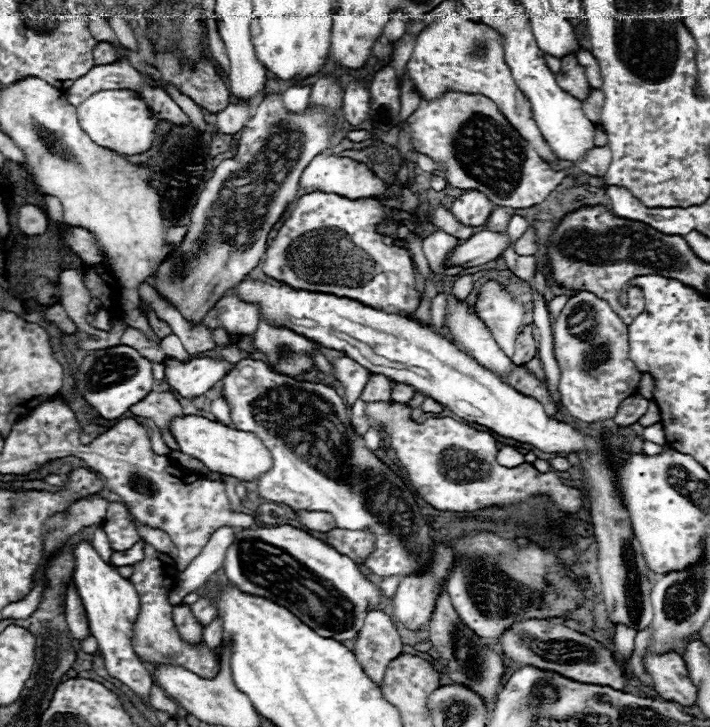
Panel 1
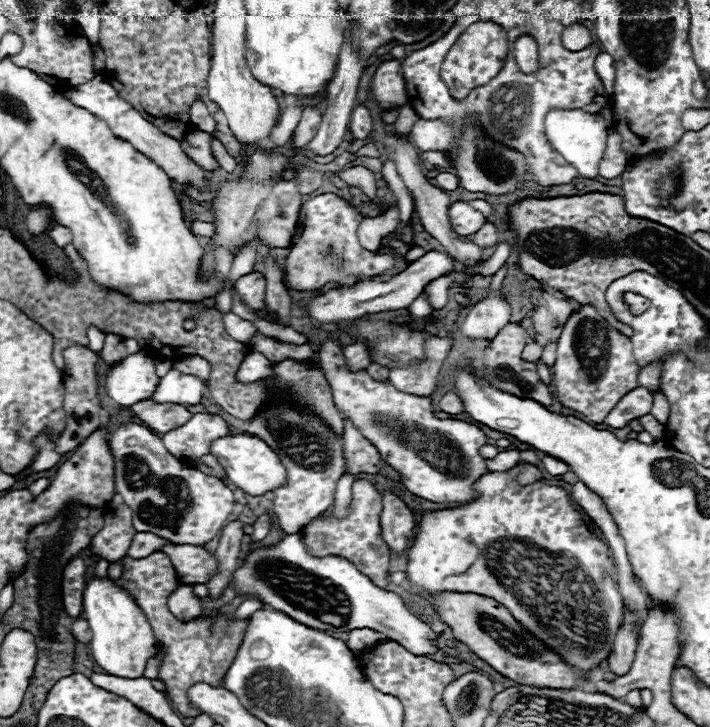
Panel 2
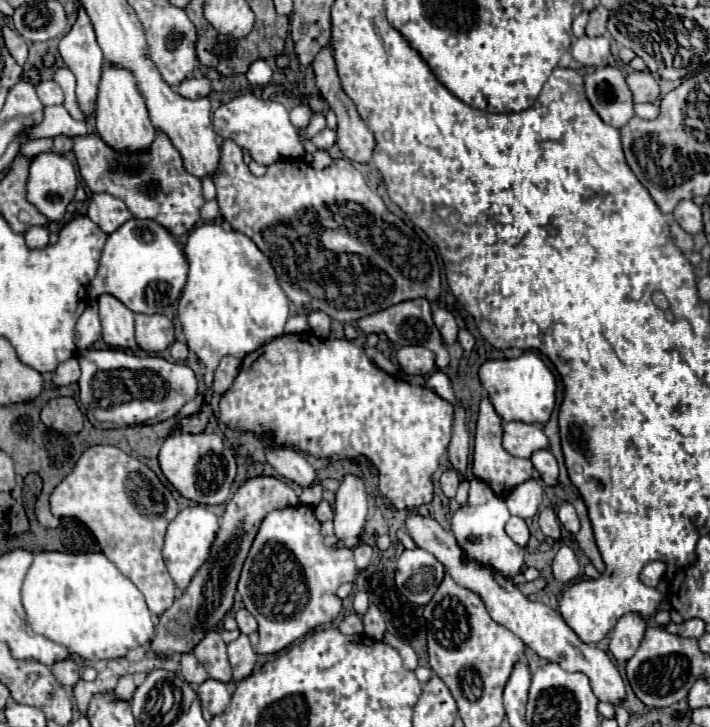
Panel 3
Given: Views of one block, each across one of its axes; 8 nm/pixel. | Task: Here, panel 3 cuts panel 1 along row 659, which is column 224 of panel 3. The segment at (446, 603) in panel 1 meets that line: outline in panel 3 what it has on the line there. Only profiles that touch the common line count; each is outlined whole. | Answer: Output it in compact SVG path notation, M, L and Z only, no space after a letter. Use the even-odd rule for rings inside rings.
M212 432L168 436L158 454L160 468L168 482L184 496L198 504L224 504L230 498L230 488L236 476L236 458L222 436Z

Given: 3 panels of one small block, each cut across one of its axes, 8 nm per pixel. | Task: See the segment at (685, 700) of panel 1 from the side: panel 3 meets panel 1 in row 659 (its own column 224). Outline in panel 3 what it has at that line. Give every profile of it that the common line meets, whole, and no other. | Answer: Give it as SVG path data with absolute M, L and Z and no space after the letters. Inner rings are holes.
M208 630L206 636L196 644L192 652L204 664L210 678L216 678L220 682L230 682L232 672L230 672L230 664L226 658L226 644L220 632Z

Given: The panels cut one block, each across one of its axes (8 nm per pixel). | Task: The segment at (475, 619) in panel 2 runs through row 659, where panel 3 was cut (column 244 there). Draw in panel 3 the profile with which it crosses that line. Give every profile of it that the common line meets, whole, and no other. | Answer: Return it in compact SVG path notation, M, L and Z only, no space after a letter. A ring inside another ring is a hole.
M274 476L248 478L234 492L232 500L226 504L224 514L220 516L220 528L212 542L208 560L198 568L188 588L182 590L182 594L174 600L174 604L160 616L154 642L150 644L150 652L162 656L170 656L172 652L180 652L180 654L190 652L196 646L196 642L200 642L200 638L224 618L224 614L232 608L236 582L260 522L264 520L268 510L296 506L296 504L298 504L298 496L290 488L290 484Z

